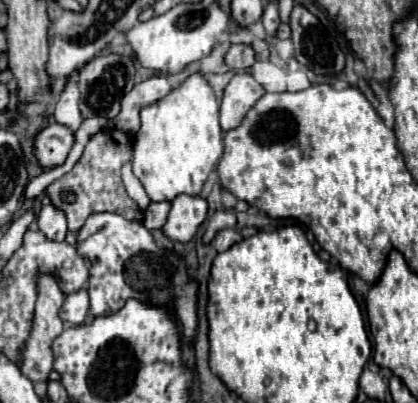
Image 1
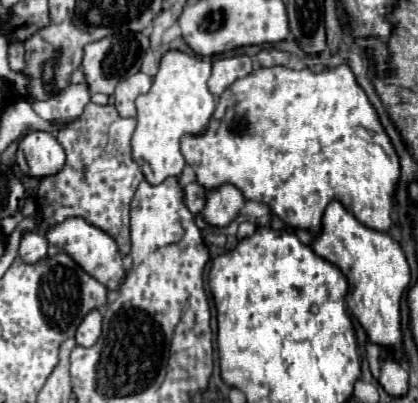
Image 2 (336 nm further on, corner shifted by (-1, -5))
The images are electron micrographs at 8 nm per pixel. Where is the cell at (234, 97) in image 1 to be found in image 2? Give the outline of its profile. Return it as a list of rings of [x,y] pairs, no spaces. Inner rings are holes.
[[[237,56],[237,58],[221,58],[213,62],[213,74],[209,78],[209,92],[219,98],[227,86],[231,86],[235,80],[247,76],[253,72],[253,60],[249,56]]]

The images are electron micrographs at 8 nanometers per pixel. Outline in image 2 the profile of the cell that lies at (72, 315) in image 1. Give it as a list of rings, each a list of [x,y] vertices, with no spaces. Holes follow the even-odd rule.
[[[91,310],[83,318],[83,322],[79,324],[77,334],[75,334],[75,340],[77,340],[79,346],[89,348],[89,346],[93,346],[97,342],[99,334],[101,334],[101,312],[99,310]]]

